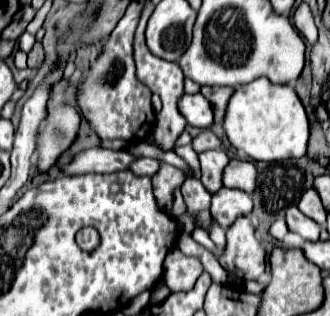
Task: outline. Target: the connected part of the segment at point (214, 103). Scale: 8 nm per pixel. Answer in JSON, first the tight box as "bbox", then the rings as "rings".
{"bbox":[201,87,233,129],"rings":[[[201,87],[201,95],[213,107],[213,129],[219,129],[223,125],[223,115],[227,99],[231,99],[231,91],[233,91],[231,87]]]}

